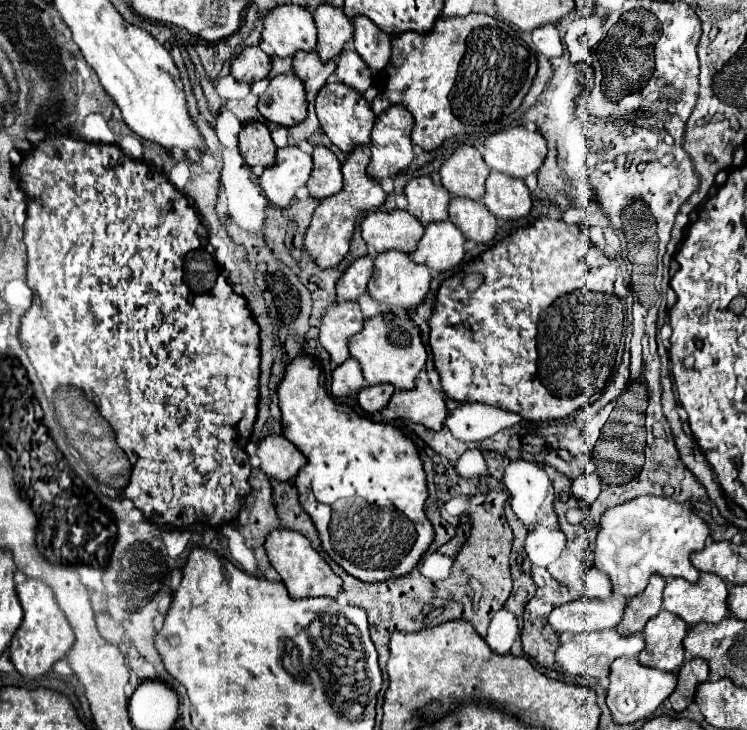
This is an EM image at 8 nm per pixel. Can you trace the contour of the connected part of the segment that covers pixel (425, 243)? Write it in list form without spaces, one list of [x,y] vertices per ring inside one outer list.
[[[442,220],[442,224],[428,224],[418,248],[412,252],[412,260],[438,272],[450,270],[464,258],[464,240],[462,232],[450,220]]]

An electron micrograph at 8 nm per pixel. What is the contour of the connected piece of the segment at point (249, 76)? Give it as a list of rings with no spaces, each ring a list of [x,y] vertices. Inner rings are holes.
[[[250,46],[244,48],[232,62],[230,72],[238,82],[244,84],[254,84],[256,80],[262,80],[268,76],[272,64],[270,64],[270,56],[262,52],[260,46]]]

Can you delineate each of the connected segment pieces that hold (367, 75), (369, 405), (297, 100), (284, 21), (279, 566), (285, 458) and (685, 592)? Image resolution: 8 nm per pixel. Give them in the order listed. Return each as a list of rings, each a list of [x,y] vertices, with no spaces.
[[[344,48],[340,52],[336,74],[340,82],[344,82],[346,86],[358,92],[364,92],[366,88],[372,86],[372,72],[368,70],[366,62],[352,48]]]
[[[376,384],[376,386],[366,386],[358,392],[358,404],[366,412],[380,412],[386,408],[390,396],[394,394],[392,384]]]
[[[294,72],[272,78],[268,90],[260,96],[258,102],[258,110],[266,120],[286,128],[302,122],[306,118],[306,108],[306,90]]]
[[[294,4],[276,6],[264,18],[262,40],[270,44],[274,54],[280,58],[294,56],[298,50],[314,50],[316,26],[312,14]]]
[[[272,530],[266,538],[266,554],[270,558],[270,564],[276,568],[276,572],[282,576],[282,582],[288,590],[288,594],[298,598],[312,598],[312,596],[326,596],[336,598],[342,590],[342,580],[332,572],[332,568],[326,564],[326,560],[310,546],[308,538],[294,532],[294,530]]]
[[[280,434],[266,436],[260,442],[256,456],[260,458],[260,468],[280,482],[292,480],[298,474],[298,470],[306,464],[302,452]]]
[[[700,574],[700,580],[690,584],[682,578],[672,578],[664,588],[664,608],[680,616],[688,626],[702,620],[720,622],[728,614],[726,606],[728,584],[714,574]]]

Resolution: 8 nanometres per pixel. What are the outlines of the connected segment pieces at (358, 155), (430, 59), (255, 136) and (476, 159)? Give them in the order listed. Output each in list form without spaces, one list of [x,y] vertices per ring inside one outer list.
[[[362,146],[354,148],[346,162],[342,164],[342,174],[344,174],[344,186],[338,194],[334,196],[328,196],[320,202],[320,206],[316,208],[314,216],[312,216],[312,222],[310,222],[310,228],[306,232],[306,238],[304,238],[304,244],[308,248],[308,252],[312,254],[314,262],[322,268],[330,268],[330,266],[336,266],[348,252],[350,248],[350,238],[352,238],[352,230],[354,230],[354,222],[356,222],[356,216],[360,212],[372,212],[372,210],[378,210],[384,200],[386,200],[386,194],[380,186],[378,180],[370,178],[366,174],[366,166],[368,166],[368,154]]]
[[[468,14],[446,18],[440,16],[432,32],[404,32],[392,38],[390,64],[384,74],[374,76],[378,96],[372,100],[374,114],[382,114],[390,104],[402,104],[414,116],[412,142],[424,150],[436,150],[446,138],[456,134],[494,134],[510,126],[512,112],[520,106],[522,98],[532,86],[536,76],[536,54],[520,38],[520,34],[506,22],[488,14]]]
[[[250,120],[238,134],[240,138],[240,156],[248,166],[272,166],[276,156],[276,144],[270,138],[266,124]]]
[[[460,146],[440,168],[442,186],[452,196],[480,200],[490,168],[474,146]]]

